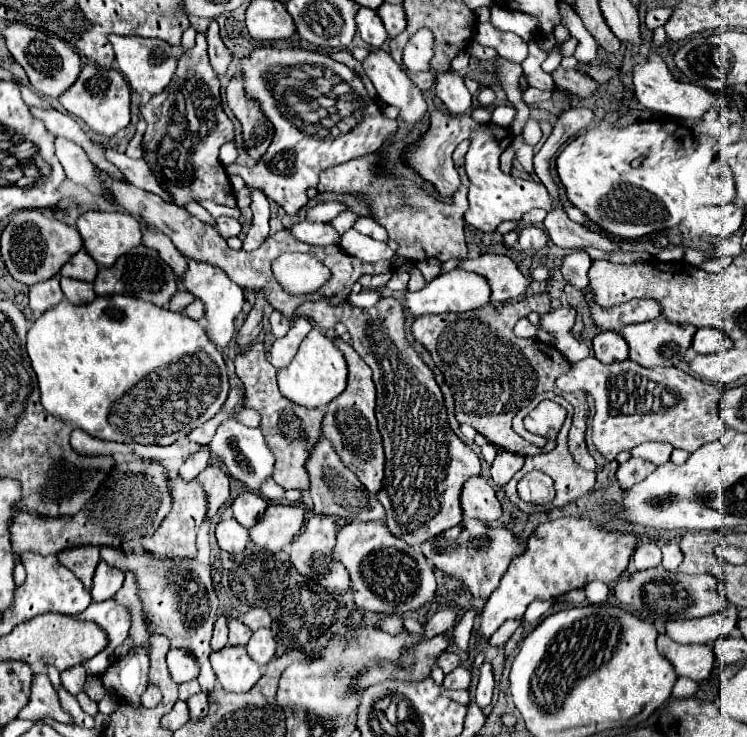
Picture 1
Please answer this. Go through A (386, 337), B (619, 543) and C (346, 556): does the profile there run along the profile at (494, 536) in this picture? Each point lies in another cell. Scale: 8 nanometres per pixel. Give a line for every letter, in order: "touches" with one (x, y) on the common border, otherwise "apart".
A: touches (440, 533)
B: touches (506, 569)
C: touches (426, 558)

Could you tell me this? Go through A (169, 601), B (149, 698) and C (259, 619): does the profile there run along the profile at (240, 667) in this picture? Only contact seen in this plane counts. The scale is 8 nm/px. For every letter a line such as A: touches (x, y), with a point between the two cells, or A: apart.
A: touches (212, 668)
B: apart
C: apart

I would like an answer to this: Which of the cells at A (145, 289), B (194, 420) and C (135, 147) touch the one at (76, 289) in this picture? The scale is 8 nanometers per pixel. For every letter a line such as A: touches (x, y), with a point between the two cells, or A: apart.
A: touches (94, 289)
B: touches (79, 304)
C: apart

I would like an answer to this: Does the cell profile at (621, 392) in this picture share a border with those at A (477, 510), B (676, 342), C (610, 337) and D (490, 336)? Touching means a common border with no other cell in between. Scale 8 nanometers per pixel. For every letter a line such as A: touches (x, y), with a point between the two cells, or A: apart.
A: apart
B: touches (650, 367)
C: touches (608, 363)
D: touches (560, 375)

